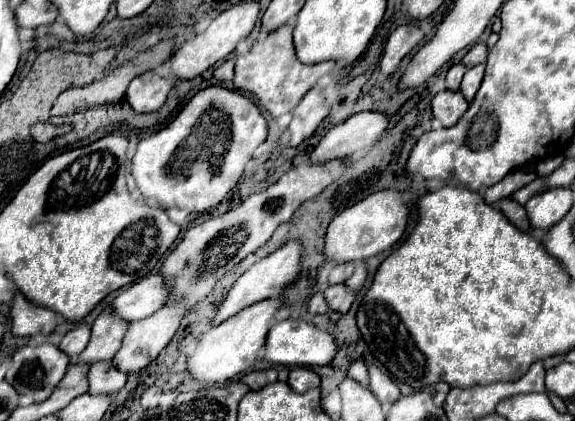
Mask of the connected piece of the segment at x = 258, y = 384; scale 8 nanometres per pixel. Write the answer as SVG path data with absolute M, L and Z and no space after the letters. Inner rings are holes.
M267 369L267 371L253 371L253 373L245 373L239 381L241 381L241 383L245 383L245 385L249 385L249 389L257 391L257 389L261 389L261 387L265 387L265 385L269 385L269 383L277 381L277 371L275 371L275 369Z

